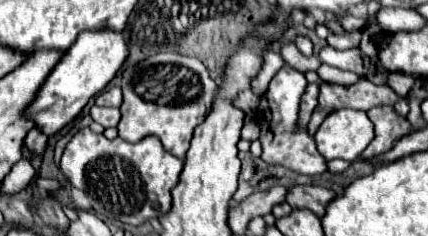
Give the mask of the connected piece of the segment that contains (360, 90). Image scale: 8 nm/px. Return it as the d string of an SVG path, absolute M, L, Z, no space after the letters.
M362 78L352 86L338 86L338 84L322 84L320 86L320 100L308 122L308 132L314 134L316 128L324 122L324 118L340 108L354 108L354 110L370 110L374 106L396 104L400 98L388 86L376 86L370 80Z

